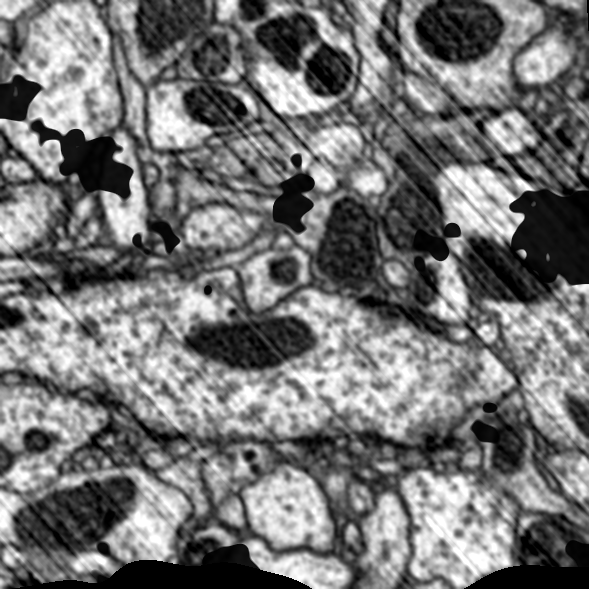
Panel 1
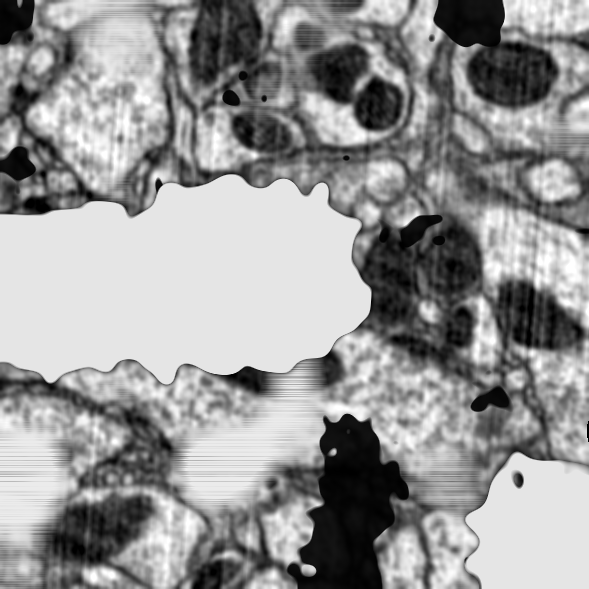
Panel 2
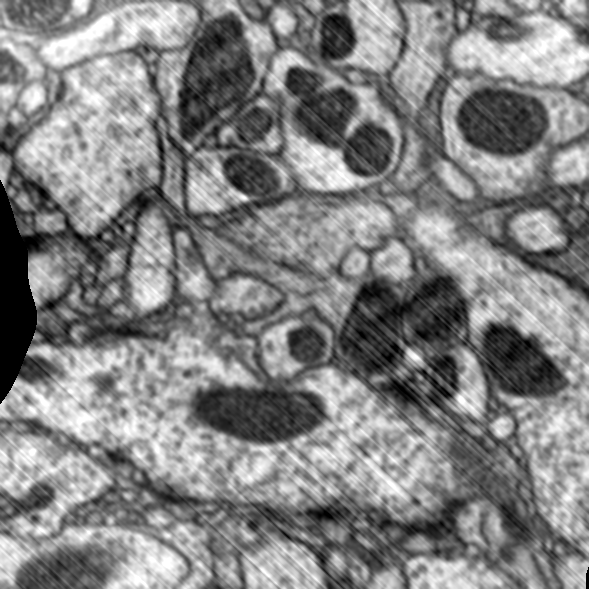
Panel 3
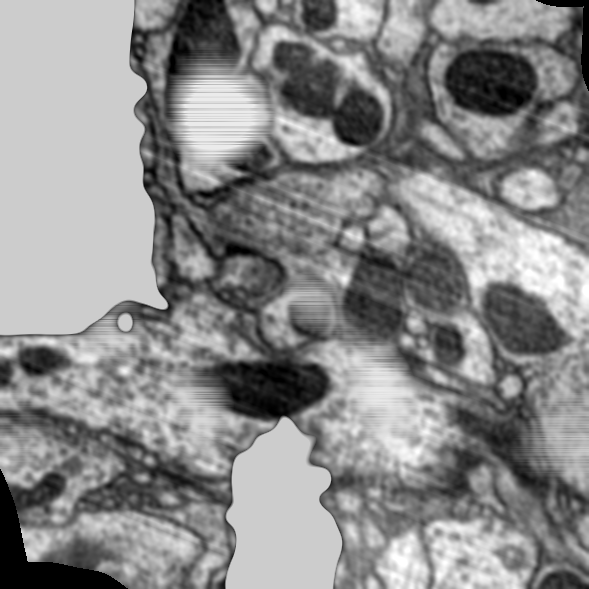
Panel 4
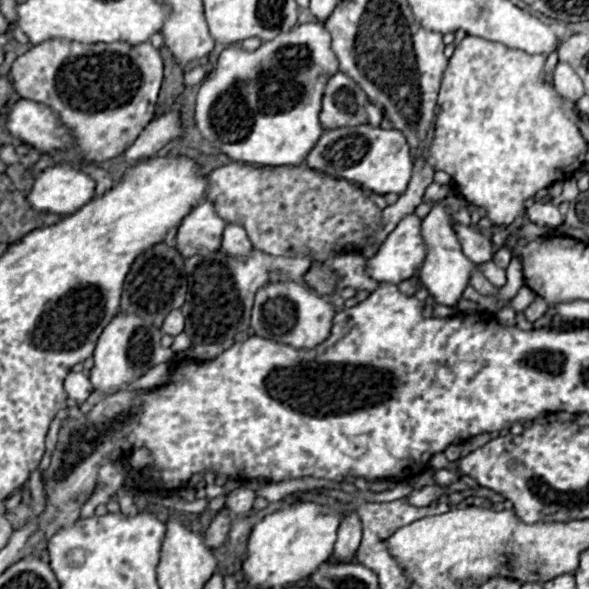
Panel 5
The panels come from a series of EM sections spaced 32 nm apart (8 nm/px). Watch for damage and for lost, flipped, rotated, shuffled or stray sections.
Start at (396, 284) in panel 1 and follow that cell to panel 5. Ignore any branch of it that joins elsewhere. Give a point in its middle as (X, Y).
(173, 324)

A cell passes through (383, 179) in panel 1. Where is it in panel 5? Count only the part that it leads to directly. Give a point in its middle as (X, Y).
(201, 233)

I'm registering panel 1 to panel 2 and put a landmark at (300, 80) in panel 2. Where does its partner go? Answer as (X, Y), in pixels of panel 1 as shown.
(247, 51)

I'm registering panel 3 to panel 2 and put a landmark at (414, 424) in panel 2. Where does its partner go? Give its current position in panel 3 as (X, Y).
(398, 470)

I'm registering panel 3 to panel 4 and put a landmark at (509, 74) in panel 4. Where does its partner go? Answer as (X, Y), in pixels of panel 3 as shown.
(521, 114)

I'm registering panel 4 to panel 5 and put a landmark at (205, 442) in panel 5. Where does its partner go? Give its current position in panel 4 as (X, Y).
(383, 442)

